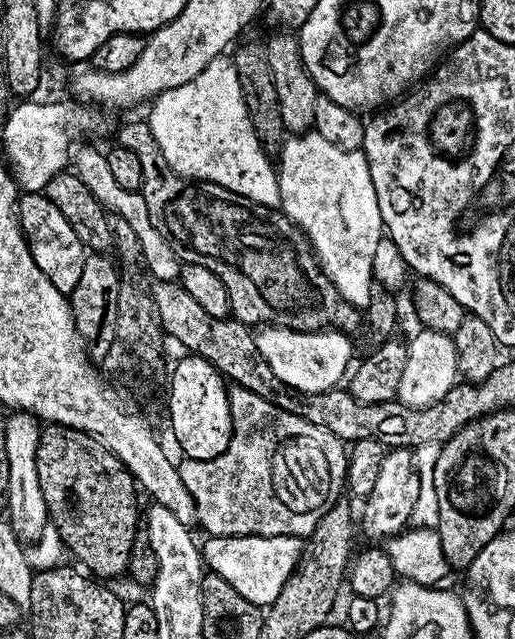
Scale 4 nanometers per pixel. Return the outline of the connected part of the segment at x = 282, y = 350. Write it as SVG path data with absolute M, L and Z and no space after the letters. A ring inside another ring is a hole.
M265 326L257 334L257 347L267 364L271 364L271 372L275 372L283 384L302 390L305 394L324 394L326 390L334 389L341 377L341 381L346 377L354 361L349 338L348 333L336 328L288 330L282 326Z

